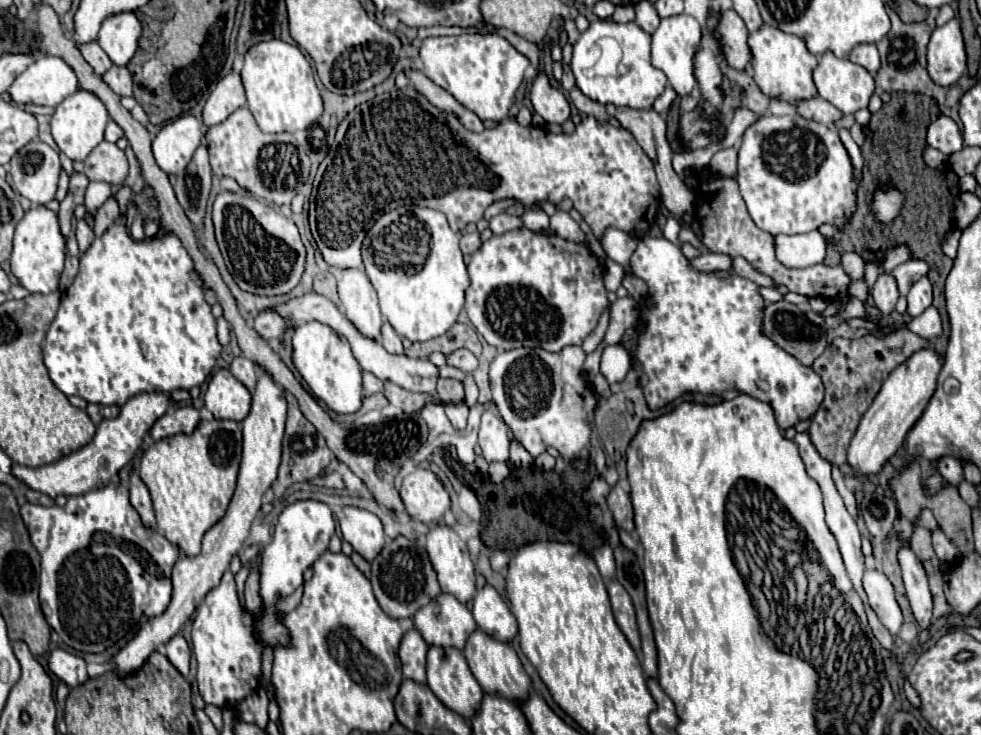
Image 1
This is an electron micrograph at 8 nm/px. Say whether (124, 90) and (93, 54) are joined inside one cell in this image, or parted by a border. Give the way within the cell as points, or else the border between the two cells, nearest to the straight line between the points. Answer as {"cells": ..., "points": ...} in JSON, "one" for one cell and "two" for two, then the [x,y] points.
{"cells":"two","points":[[102,77],[103,75],[107,74],[107,71],[111,70],[111,67],[113,65]]}

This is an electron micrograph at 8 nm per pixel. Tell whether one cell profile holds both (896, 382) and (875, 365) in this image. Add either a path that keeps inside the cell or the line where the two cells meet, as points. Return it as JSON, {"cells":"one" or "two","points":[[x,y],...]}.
{"cells":"two","points":[[873,399],[881,390],[891,371],[894,371],[899,365],[906,363],[907,359],[910,358]]}

